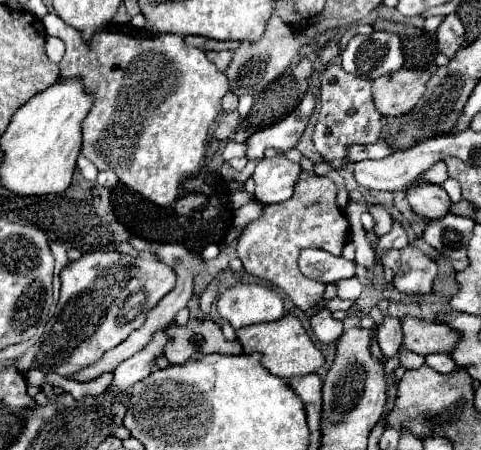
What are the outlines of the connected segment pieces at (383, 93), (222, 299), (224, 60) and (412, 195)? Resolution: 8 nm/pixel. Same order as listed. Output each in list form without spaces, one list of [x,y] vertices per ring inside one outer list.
[[[399,69],[373,81],[373,101],[381,115],[403,115],[421,99],[429,73]]]
[[[243,283],[219,295],[217,311],[225,321],[233,325],[235,331],[249,325],[271,323],[285,315],[281,295],[261,285],[243,285]]]
[[[209,51],[209,53],[207,53],[207,59],[209,59],[209,61],[213,61],[213,63],[217,65],[217,69],[219,69],[219,71],[223,71],[223,73],[225,73],[225,71],[227,71],[227,65],[231,63],[231,55],[233,55],[231,51],[219,51],[219,53]]]
[[[427,181],[411,185],[407,189],[407,199],[409,199],[409,205],[413,207],[413,211],[427,219],[445,217],[449,205],[451,205],[445,189],[441,185],[427,183]]]

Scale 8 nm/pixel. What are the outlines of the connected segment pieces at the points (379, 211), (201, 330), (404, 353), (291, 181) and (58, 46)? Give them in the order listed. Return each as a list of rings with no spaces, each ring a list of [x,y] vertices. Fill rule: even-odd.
[[[371,205],[367,211],[369,211],[369,213],[373,215],[373,219],[375,219],[373,233],[375,233],[377,237],[381,237],[381,235],[385,235],[385,233],[391,231],[391,215],[389,215],[381,205]]]
[[[189,319],[185,327],[173,325],[169,327],[169,335],[173,341],[165,347],[165,357],[173,365],[185,365],[195,353],[211,355],[241,355],[241,343],[227,341],[221,335],[221,327],[213,319]]]
[[[399,349],[399,365],[405,367],[405,369],[419,369],[423,363],[425,363],[425,357],[423,355],[417,355],[417,353],[409,353],[407,349]]]
[[[283,153],[259,161],[253,173],[253,181],[257,185],[255,199],[265,205],[287,201],[293,195],[299,175],[301,175],[301,165],[289,161]]]
[[[47,37],[47,55],[51,61],[61,63],[65,55],[65,43],[59,37]]]

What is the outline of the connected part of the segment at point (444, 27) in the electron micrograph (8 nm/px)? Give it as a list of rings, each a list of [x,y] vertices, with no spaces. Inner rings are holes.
[[[455,13],[447,15],[443,23],[437,27],[437,43],[441,53],[451,59],[457,53],[457,49],[463,45],[463,35],[465,35],[465,29],[461,19]]]

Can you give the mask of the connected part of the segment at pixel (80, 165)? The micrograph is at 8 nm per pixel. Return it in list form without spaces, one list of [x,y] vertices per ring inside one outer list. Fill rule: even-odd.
[[[79,153],[79,159],[77,159],[77,168],[81,171],[81,175],[87,179],[87,181],[96,181],[97,179],[97,167],[83,155]]]

